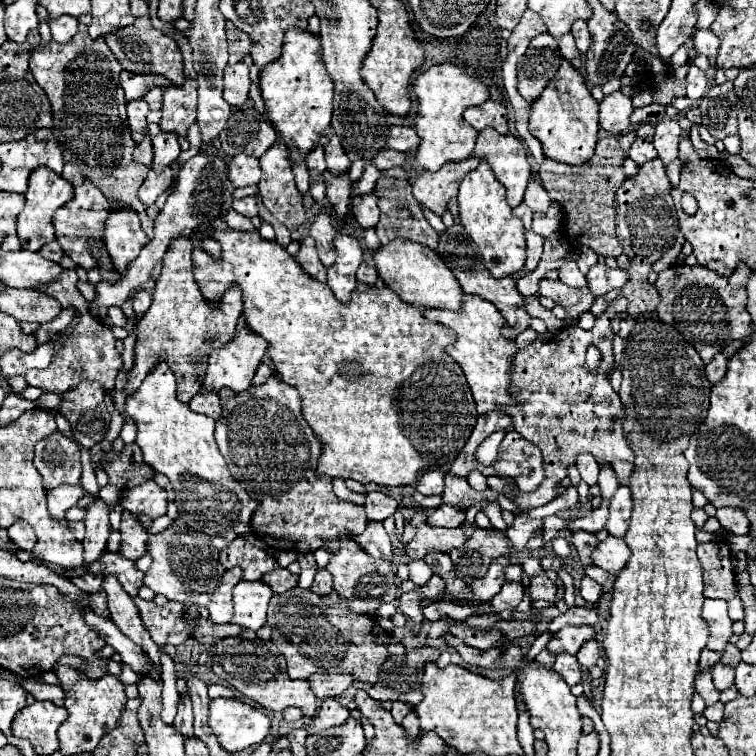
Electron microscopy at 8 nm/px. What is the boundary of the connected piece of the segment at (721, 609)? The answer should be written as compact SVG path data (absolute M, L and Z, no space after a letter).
M705 599L701 615L709 625L709 643L707 643L707 647L711 651L721 653L723 647L729 643L729 637L733 635L731 633L733 621L727 615L727 603L715 601L715 599Z

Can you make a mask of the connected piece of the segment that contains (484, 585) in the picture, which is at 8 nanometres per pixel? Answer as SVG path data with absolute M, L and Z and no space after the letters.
M499 557L495 563L491 563L489 571L485 577L477 579L475 583L471 583L471 591L473 591L473 597L471 599L461 599L461 597L455 597L451 593L445 593L441 597L435 597L435 599L421 599L421 607L427 607L435 601L451 601L451 603L457 603L457 605L483 605L483 603L489 603L493 599L493 595L501 589L501 585L505 583L505 577L503 577L503 571L505 567L509 565L509 561L505 557Z

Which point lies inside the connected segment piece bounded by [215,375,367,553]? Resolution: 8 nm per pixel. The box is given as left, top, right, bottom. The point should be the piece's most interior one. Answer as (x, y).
(270, 449)

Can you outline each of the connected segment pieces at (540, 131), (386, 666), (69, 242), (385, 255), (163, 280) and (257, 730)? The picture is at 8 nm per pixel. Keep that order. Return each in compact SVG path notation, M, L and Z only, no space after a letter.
M563 61L557 75L547 83L545 91L531 105L529 131L541 141L543 155L567 165L587 163L597 145L597 105L599 103L591 97L583 77L573 69L569 61Z
M421 647L409 651L403 661L389 655L383 661L383 673L379 671L377 683L367 693L375 701L403 701L409 705L417 705L423 699L421 677L425 661L437 661L439 653L439 649Z
M83 181L83 185L75 187L75 195L69 203L65 203L55 215L53 215L53 225L57 231L57 241L63 247L63 251L83 269L91 271L97 261L89 255L89 245L87 245L87 237L85 235L101 235L103 233L103 221L101 221L101 205L109 205L109 201L105 199L105 195L93 185Z
M393 239L389 245L379 245L373 253L375 269L379 277L385 281L385 285L395 291L401 301L415 305L415 307L435 307L435 309L449 309L457 311L461 307L461 297L463 291L453 277L451 269L445 267L443 259L437 255L435 249L427 249L421 243L415 241L403 241L403 239Z
M189 237L173 239L165 257L163 257L163 271L155 281L153 303L151 309L139 319L137 323L137 343L135 343L135 363L129 371L127 383L123 385L125 395L139 389L139 383L155 369L157 363L169 363L177 379L177 395L181 403L189 403L203 385L203 375L207 371L207 357L213 349L227 345L235 337L235 327L241 317L243 301L241 289L231 287L225 291L219 305L211 305L203 301L195 279L191 277L191 251L193 243Z
M211 699L207 725L219 745L233 755L259 745L269 733L271 719L265 711L249 707L239 699Z

